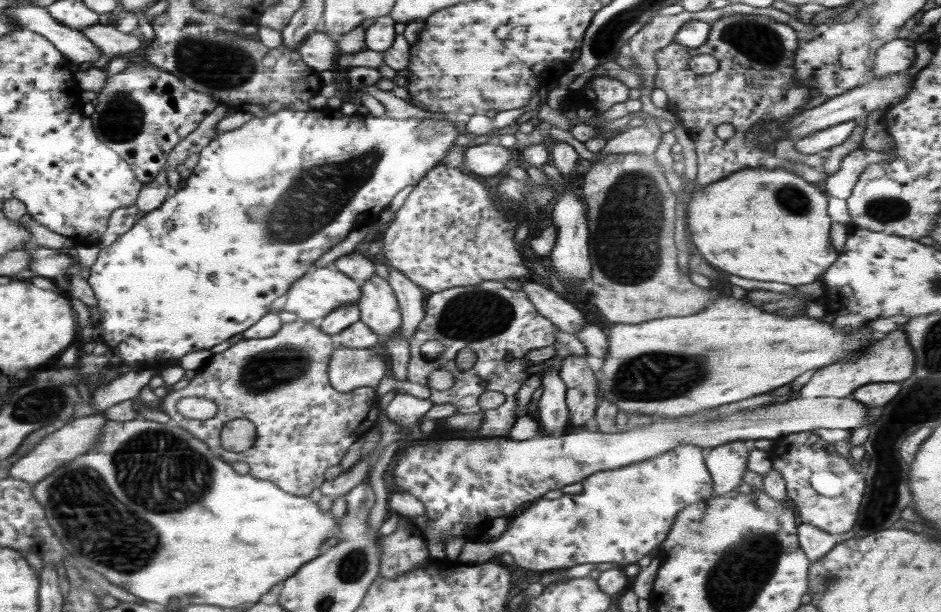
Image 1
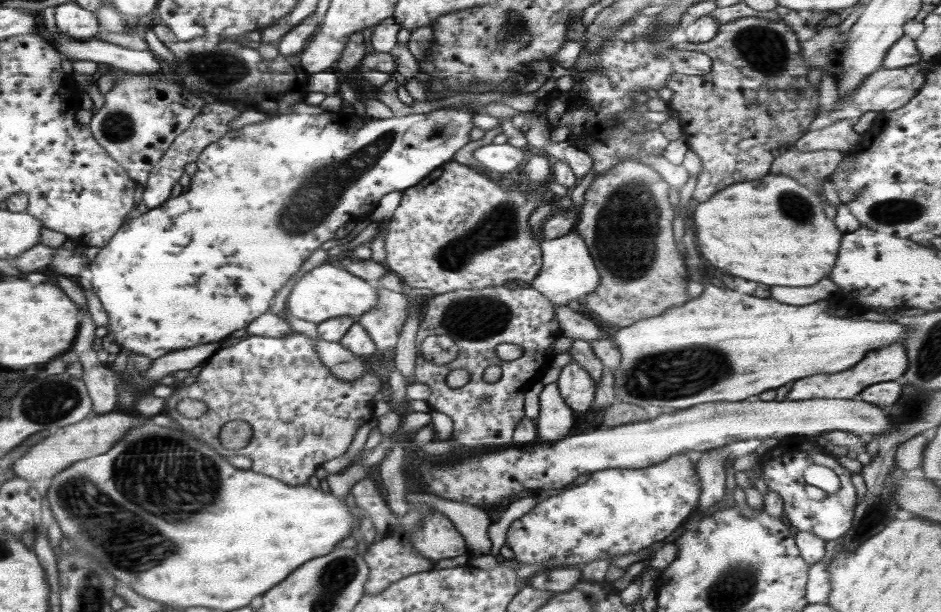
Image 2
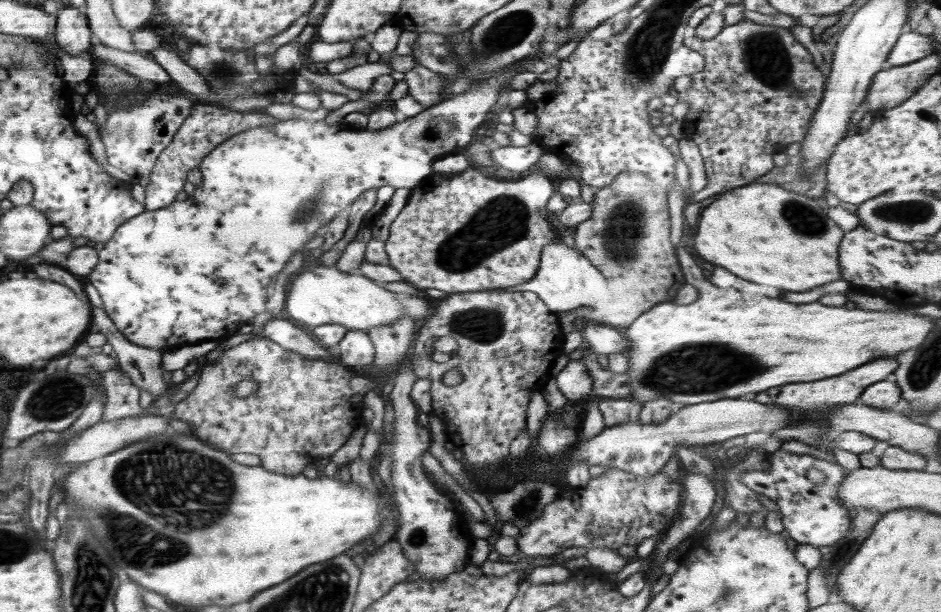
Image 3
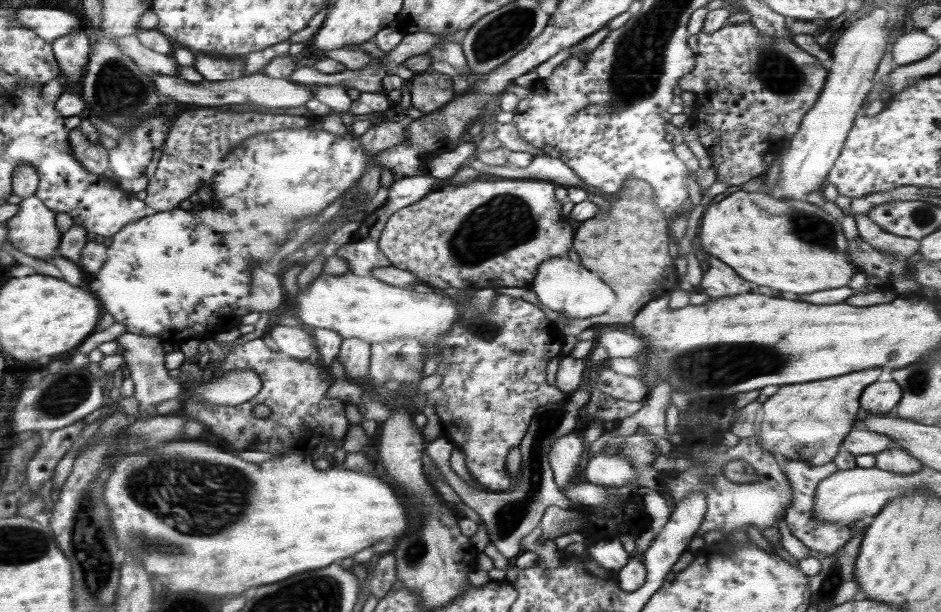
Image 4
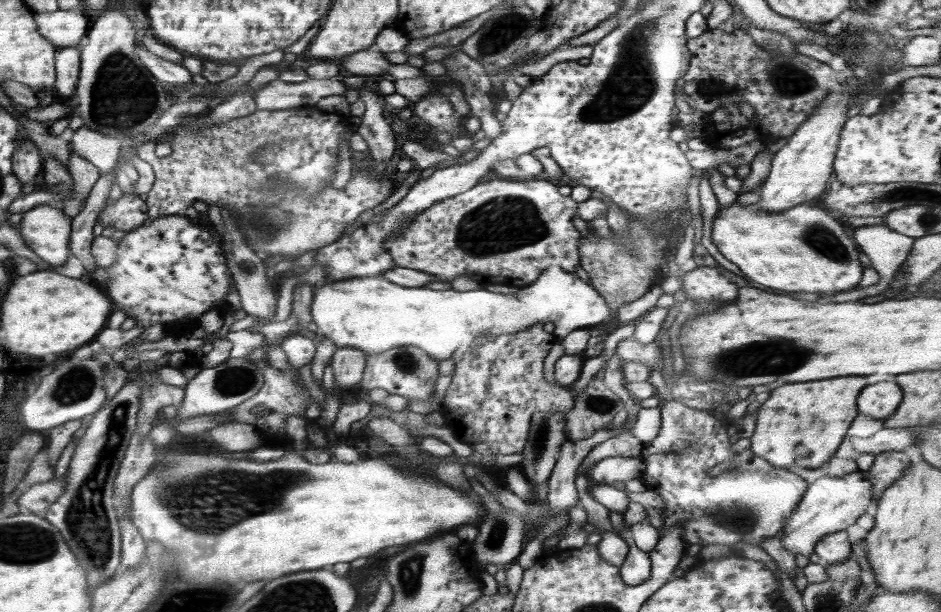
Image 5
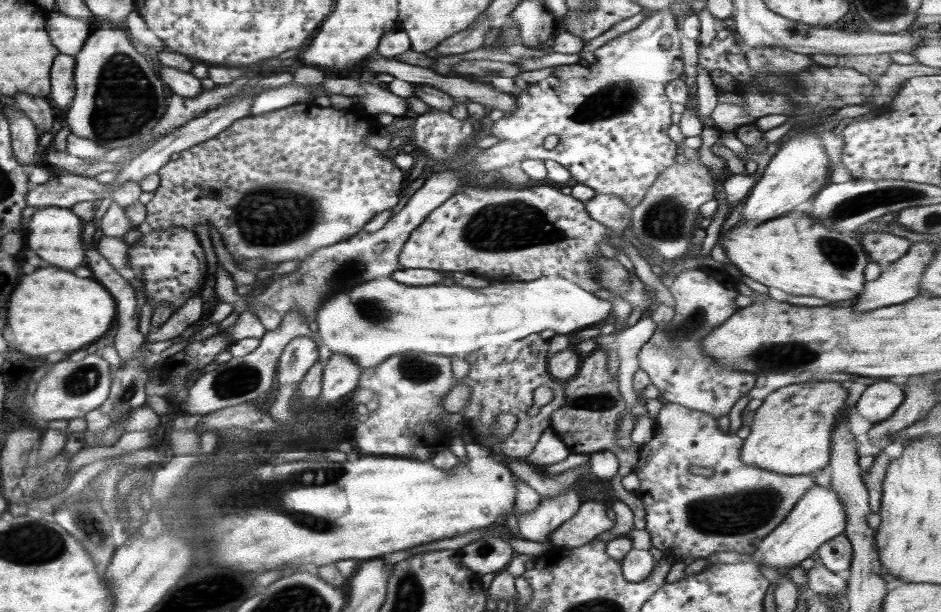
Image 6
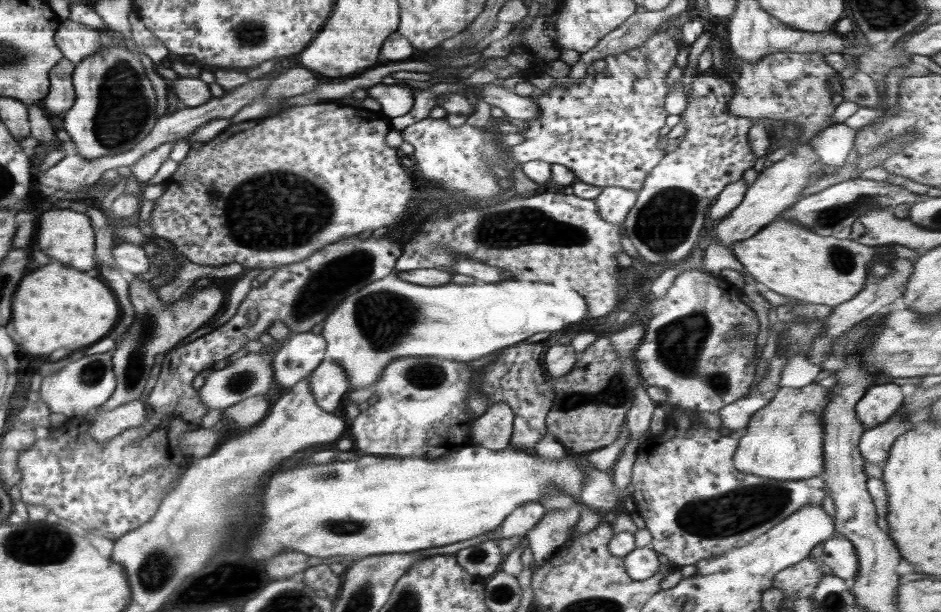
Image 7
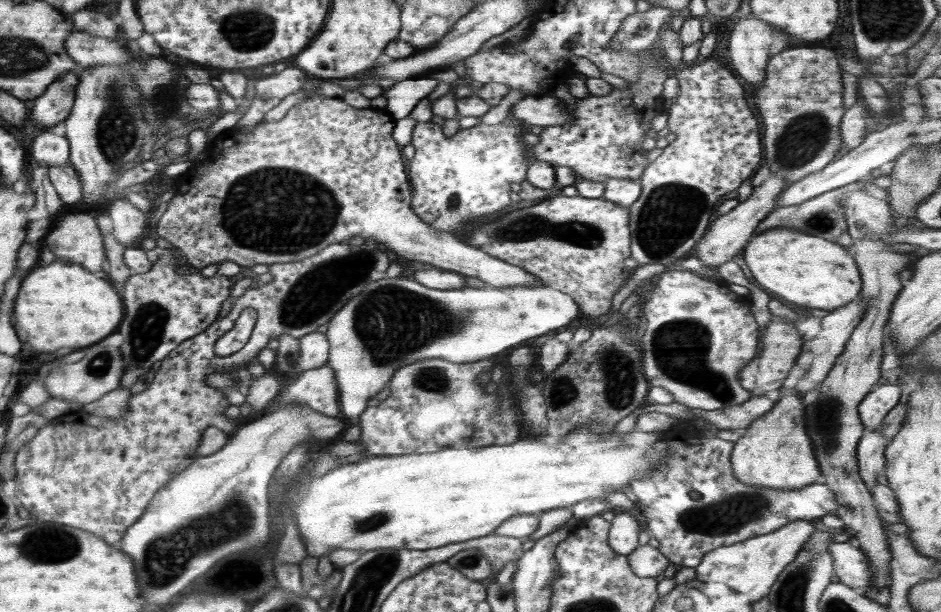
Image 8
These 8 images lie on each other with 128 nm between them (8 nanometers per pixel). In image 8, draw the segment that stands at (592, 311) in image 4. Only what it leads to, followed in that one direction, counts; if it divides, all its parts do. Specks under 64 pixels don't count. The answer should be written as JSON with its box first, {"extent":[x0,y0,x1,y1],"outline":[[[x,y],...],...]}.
{"extent":[325,277,580,419],"outline":[[[384,277],[363,287],[362,292],[353,296],[327,322],[325,335],[330,343],[327,365],[335,374],[342,412],[354,419],[364,412],[368,400],[387,386],[401,366],[432,358],[444,358],[456,364],[480,361],[522,340],[562,328],[580,314],[578,304],[569,294],[546,285],[430,290],[414,280]]]}

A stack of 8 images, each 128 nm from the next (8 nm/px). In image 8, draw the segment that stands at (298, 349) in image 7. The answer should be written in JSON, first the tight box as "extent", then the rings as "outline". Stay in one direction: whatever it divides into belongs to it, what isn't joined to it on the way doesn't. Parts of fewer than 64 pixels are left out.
{"extent":[293,331,329,372],"outline":[[[317,331],[311,332],[299,339],[300,359],[294,365],[293,372],[301,372],[320,368],[327,364],[329,356],[329,346],[327,336]]]}

